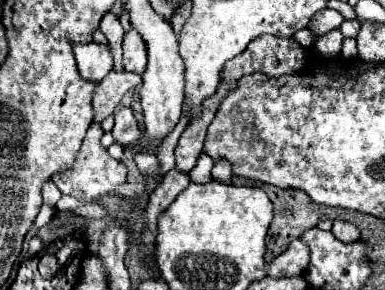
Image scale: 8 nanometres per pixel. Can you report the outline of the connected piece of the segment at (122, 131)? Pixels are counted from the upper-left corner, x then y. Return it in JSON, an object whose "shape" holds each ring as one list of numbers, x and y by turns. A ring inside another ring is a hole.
{"shape":[[121,107,117,113,115,113,115,127,113,127,113,137,117,143,121,143,123,147,131,145,133,141,139,139,139,127,137,127,137,121,133,117,133,111,131,107]]}

